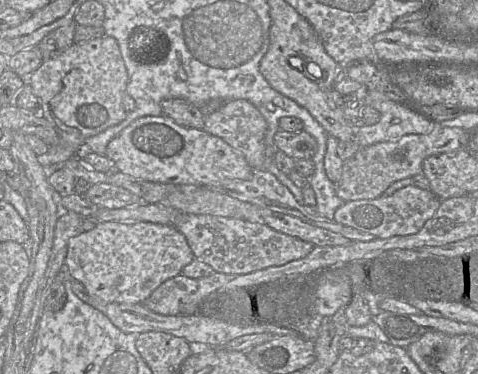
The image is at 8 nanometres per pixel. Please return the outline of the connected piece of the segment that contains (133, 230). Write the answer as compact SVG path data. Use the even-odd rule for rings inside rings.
M107 221L69 240L65 265L70 275L81 282L91 295L105 302L144 304L155 289L166 280L180 275L194 258L186 237L172 224Z

